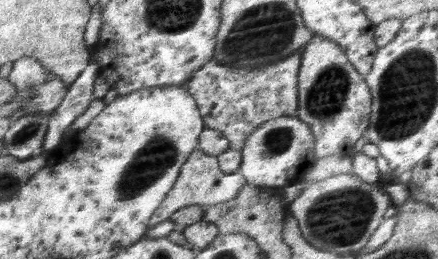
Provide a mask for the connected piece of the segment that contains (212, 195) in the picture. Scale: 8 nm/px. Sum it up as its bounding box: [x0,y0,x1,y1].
[149,149,247,230]

